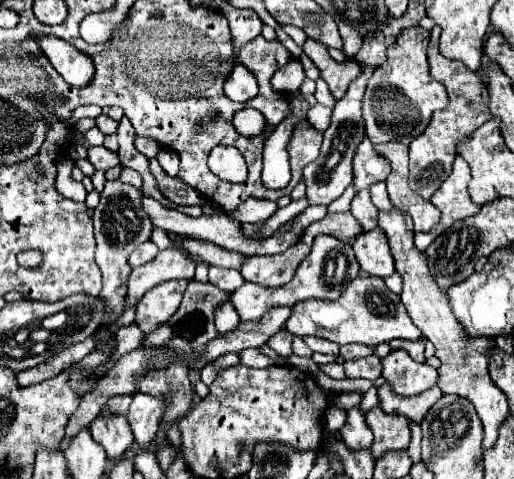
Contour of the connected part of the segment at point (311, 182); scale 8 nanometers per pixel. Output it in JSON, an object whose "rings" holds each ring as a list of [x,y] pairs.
{"rings":[[[360,66],[362,72],[354,82],[350,82],[348,92],[344,94],[342,100],[336,102],[332,110],[332,122],[328,130],[324,132],[324,144],[320,158],[316,158],[312,164],[304,168],[304,184],[306,184],[306,198],[310,204],[324,204],[328,206],[332,200],[336,200],[352,182],[352,170],[350,170],[350,158],[354,156],[354,146],[364,138],[364,122],[362,122],[362,94],[366,90],[366,84],[372,76],[372,70],[376,66]]]}

